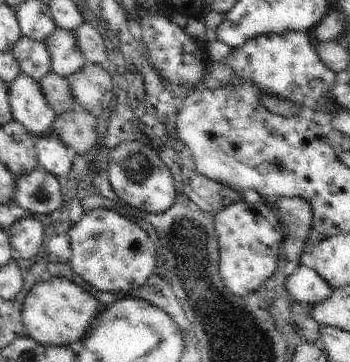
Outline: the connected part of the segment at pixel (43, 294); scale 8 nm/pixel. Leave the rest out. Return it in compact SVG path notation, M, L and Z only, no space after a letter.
M56 277L36 283L23 302L21 321L27 336L44 346L71 346L81 341L100 313L100 303L72 281Z

